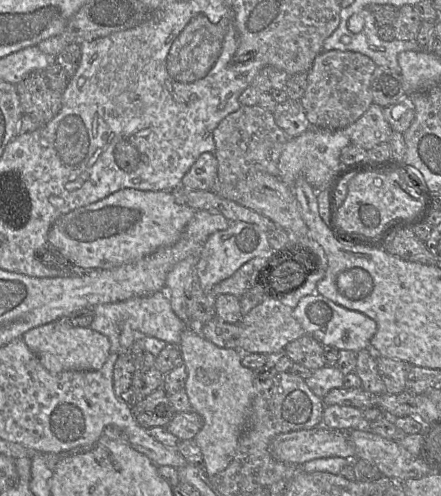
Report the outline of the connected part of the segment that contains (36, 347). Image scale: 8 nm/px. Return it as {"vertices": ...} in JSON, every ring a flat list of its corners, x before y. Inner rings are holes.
{"vertices":[[61,321,32,328,21,338,42,366,52,374,64,371,97,371,111,354,110,341,103,334,89,327,75,327]]}

